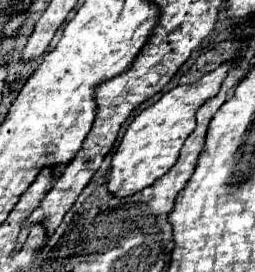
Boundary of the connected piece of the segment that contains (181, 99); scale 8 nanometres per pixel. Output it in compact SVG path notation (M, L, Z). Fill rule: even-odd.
M239 58L223 62L217 70L203 74L195 84L179 84L161 96L153 106L145 108L127 128L119 148L113 154L111 170L107 174L107 188L115 196L129 196L159 180L177 162L179 150L185 138L195 130L195 112L213 96L217 96L221 82L227 72L237 64Z

